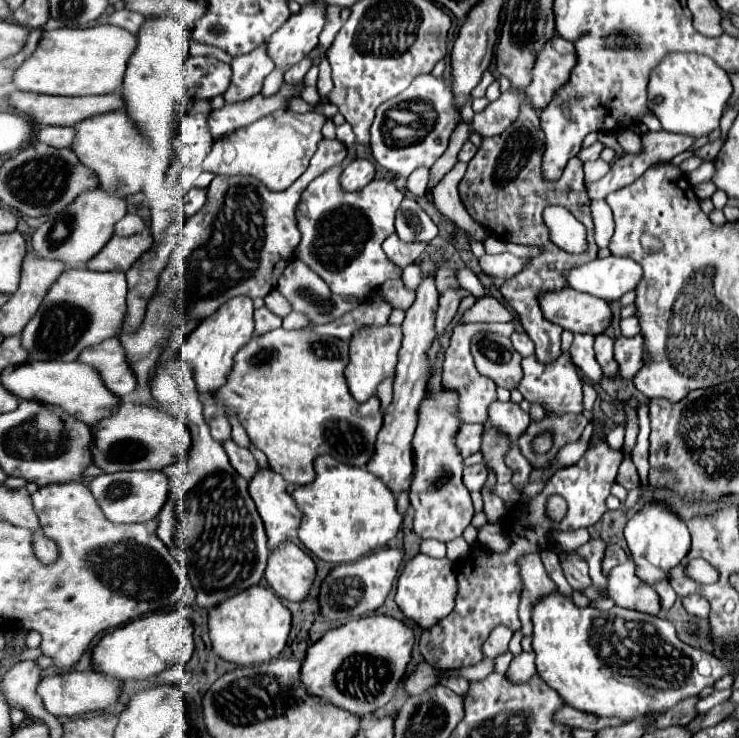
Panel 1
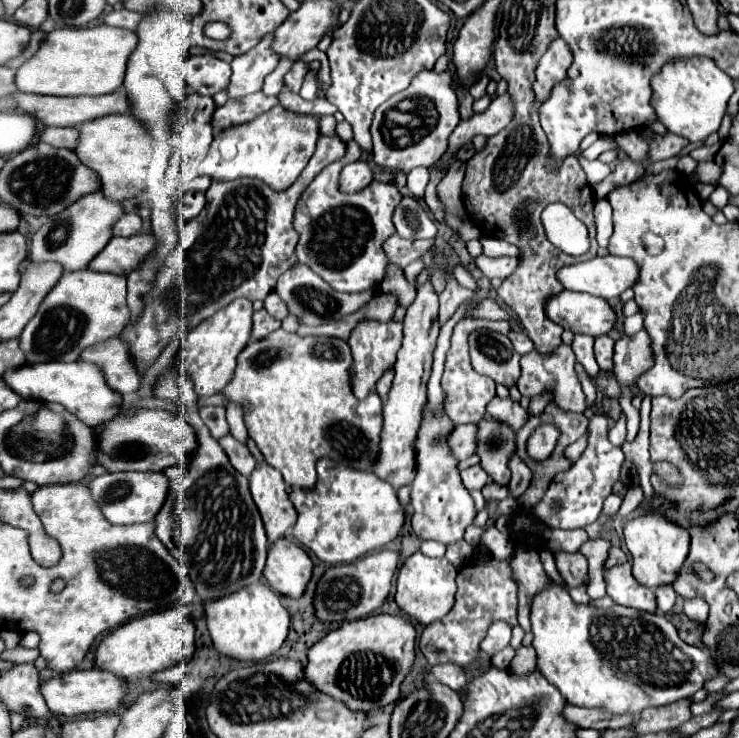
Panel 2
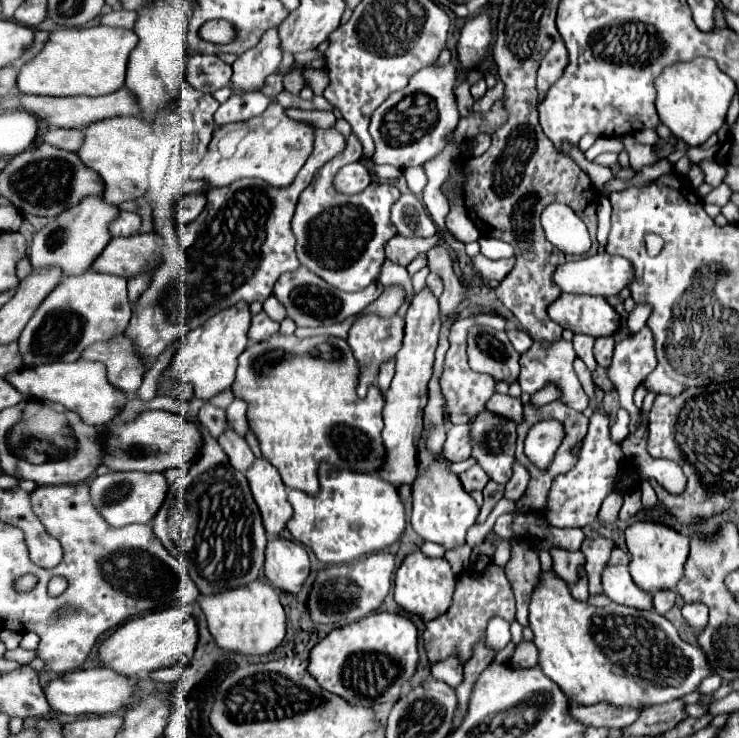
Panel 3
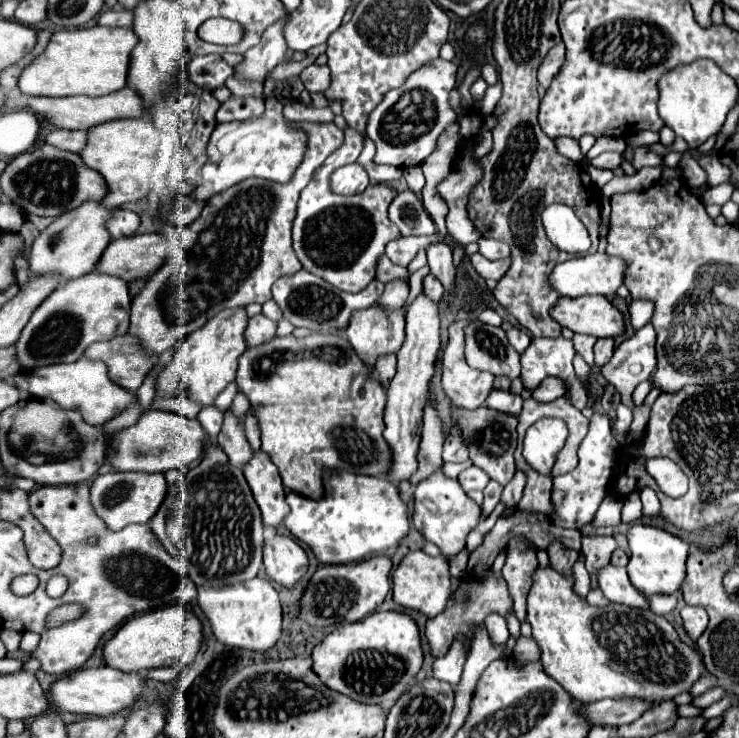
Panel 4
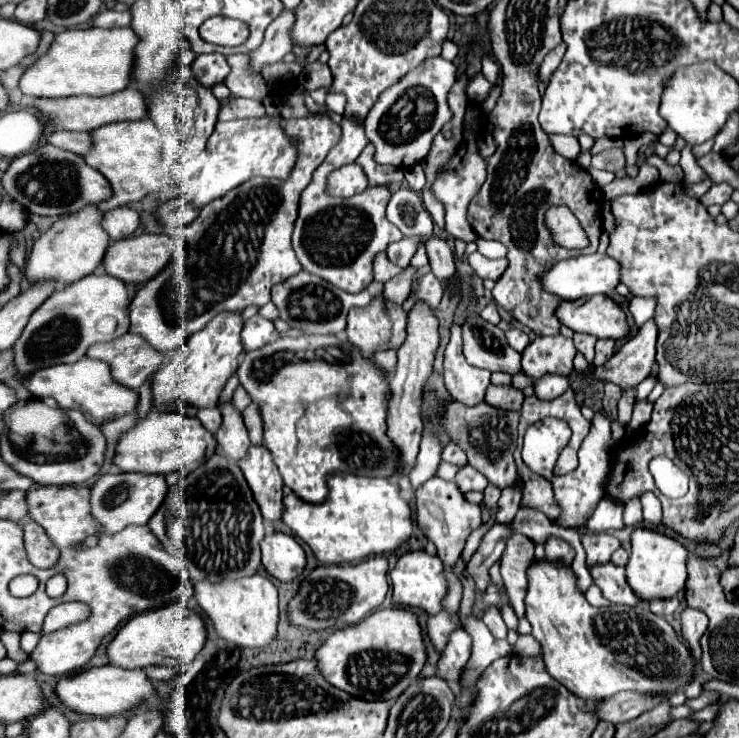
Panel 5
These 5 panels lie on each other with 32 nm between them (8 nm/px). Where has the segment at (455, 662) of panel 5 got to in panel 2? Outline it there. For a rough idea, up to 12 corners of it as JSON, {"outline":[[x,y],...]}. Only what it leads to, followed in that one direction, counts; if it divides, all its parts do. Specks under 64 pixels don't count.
{"outline":[[432,666],[438,682],[458,694],[468,686],[460,666]]}

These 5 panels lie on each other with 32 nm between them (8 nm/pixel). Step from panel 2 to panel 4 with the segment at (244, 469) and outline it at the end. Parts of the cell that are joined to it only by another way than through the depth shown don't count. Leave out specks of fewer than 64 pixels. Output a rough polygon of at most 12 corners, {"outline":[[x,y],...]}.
{"outline":[[226,412],[216,442],[230,458],[230,464],[244,468],[252,460],[252,448]]}

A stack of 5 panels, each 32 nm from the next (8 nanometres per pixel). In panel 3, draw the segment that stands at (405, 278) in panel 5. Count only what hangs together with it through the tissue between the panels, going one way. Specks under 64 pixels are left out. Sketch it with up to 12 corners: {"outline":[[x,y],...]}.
{"outline":[[386,288],[364,312],[388,318],[404,302],[404,292]]}

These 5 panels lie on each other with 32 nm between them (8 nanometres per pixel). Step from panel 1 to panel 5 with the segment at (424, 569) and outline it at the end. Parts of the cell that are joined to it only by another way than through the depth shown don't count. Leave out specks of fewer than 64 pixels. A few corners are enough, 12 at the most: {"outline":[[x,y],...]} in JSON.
{"outline":[[406,552],[390,572],[392,600],[442,610],[444,562]]}

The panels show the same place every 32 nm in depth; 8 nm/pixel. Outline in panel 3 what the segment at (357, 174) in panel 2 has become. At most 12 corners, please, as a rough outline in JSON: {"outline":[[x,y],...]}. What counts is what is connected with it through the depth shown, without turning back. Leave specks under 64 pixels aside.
{"outline":[[362,162],[336,174],[336,190],[358,194],[372,182]]}

